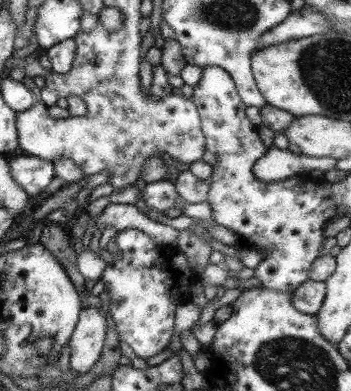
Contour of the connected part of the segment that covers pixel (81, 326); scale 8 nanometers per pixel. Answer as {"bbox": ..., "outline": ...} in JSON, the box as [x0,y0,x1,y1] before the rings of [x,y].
{"bbox":[68,306,109,375],"outline":[[[88,306],[79,311],[75,329],[68,339],[68,367],[71,367],[71,371],[83,375],[95,365],[101,355],[104,337],[109,328],[108,317],[97,308]]]}

